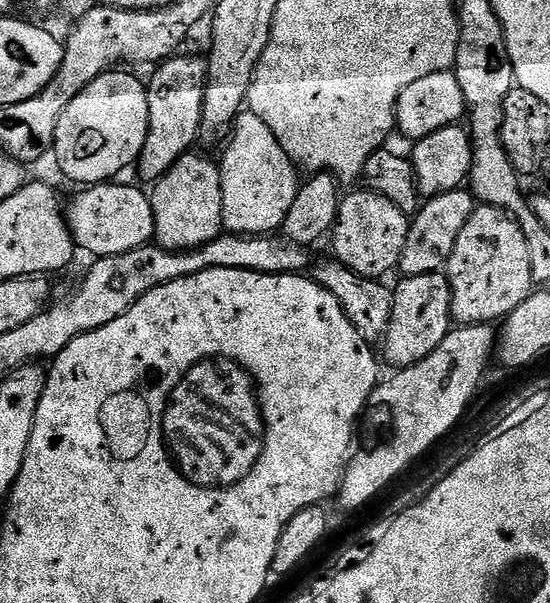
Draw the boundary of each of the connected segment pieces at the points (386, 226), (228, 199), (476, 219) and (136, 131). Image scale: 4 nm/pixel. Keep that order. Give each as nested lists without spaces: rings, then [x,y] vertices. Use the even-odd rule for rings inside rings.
[[[361,190],[353,196],[345,195],[340,202],[336,226],[330,233],[330,241],[336,247],[335,259],[341,260],[360,276],[387,277],[387,272],[397,267],[406,246],[409,217],[394,202],[382,198],[376,192]]]
[[[243,109],[233,124],[232,140],[220,158],[224,229],[231,235],[269,235],[279,231],[297,197],[300,177],[292,160],[282,150],[270,126]]]
[[[478,206],[472,211],[470,222],[462,226],[462,234],[454,242],[446,275],[452,291],[452,318],[460,326],[503,321],[534,291],[530,246],[526,246],[516,221],[500,208]]]
[[[109,70],[90,82],[62,110],[62,118],[58,118],[54,157],[60,163],[60,168],[72,180],[77,180],[80,186],[91,186],[112,182],[117,179],[119,172],[124,172],[128,167],[135,165],[140,158],[140,151],[146,142],[150,110],[148,109],[148,89],[143,79],[131,76],[128,70]]]

